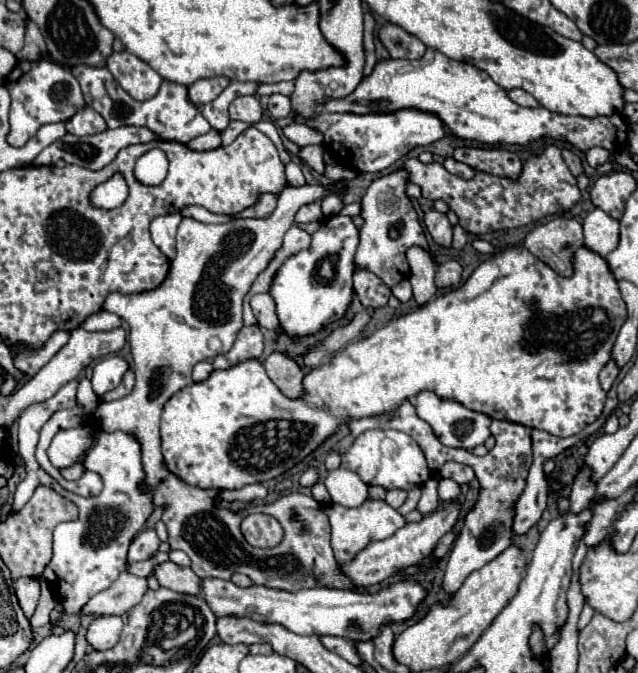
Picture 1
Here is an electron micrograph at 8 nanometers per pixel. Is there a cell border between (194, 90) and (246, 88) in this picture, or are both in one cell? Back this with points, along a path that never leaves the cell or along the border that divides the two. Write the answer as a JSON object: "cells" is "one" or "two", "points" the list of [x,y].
{"cells":"two","points":[[200,108],[214,101],[221,94],[221,91],[229,86],[230,81]]}

